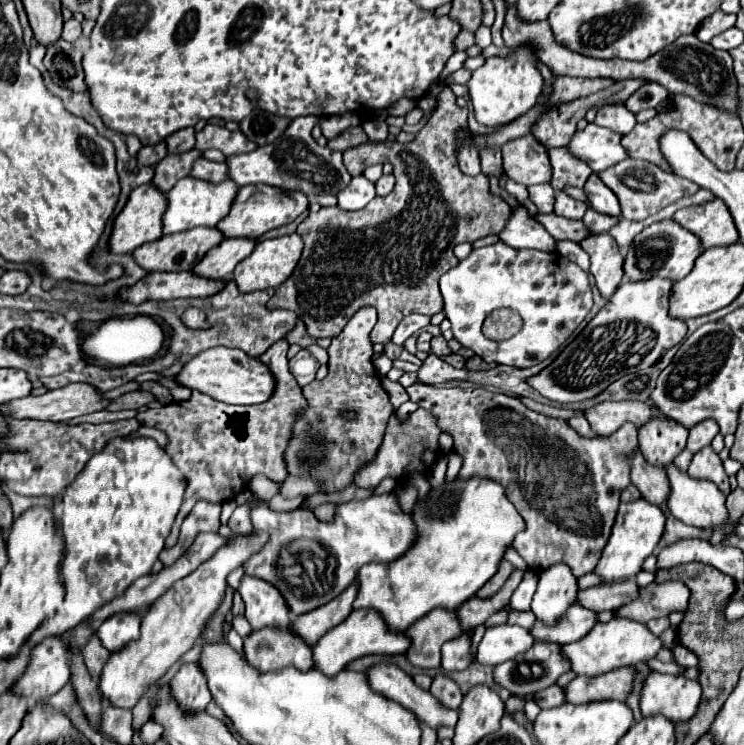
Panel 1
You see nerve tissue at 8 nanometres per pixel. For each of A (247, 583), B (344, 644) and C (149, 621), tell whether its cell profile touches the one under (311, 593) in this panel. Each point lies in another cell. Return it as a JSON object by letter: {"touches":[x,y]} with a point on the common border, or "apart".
{"A":{"touches":[275,589]},"B":"apart","C":{"touches":[259,548]}}

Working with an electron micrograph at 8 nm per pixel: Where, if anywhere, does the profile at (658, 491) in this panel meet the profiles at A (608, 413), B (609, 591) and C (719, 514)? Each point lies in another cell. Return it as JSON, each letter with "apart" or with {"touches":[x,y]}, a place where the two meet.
{"A":"apart","B":"apart","C":{"touches":[668,491]}}

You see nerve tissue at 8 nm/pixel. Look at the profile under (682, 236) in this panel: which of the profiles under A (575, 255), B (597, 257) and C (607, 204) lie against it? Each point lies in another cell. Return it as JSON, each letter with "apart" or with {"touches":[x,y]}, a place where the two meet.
{"A":"apart","B":{"touches":[623,264]},"C":"apart"}

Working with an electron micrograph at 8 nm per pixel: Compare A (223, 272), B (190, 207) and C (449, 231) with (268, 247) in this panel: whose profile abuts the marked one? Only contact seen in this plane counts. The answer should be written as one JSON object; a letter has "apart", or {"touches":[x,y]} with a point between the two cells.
{"A":{"touches":[242,260]},"B":"apart","C":{"touches":[298,259]}}

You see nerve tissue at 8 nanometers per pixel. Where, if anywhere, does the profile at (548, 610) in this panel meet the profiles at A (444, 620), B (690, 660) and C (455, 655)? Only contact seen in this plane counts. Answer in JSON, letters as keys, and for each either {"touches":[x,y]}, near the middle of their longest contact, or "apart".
{"A":"apart","B":"apart","C":"apart"}

